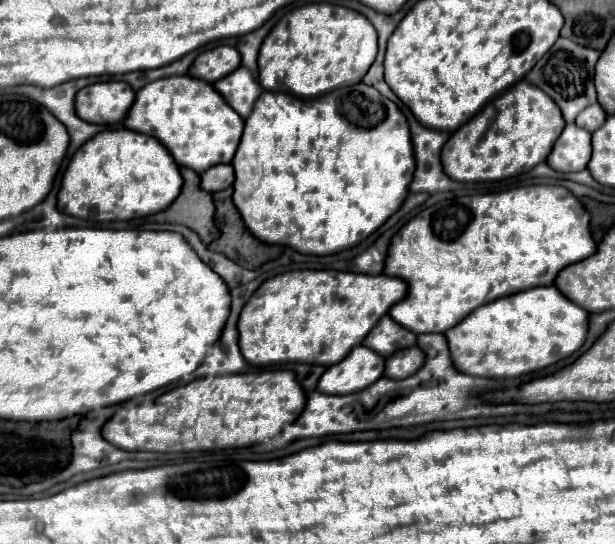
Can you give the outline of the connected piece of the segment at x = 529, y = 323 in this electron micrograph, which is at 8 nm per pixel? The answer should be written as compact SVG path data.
M555 286L547 288L529 288L527 292L517 292L515 296L505 296L503 300L495 300L483 308L477 308L469 316L465 316L451 332L445 332L447 344L451 348L451 360L461 372L483 378L517 378L523 374L531 374L543 370L559 360L577 352L589 330L589 314L567 300Z

